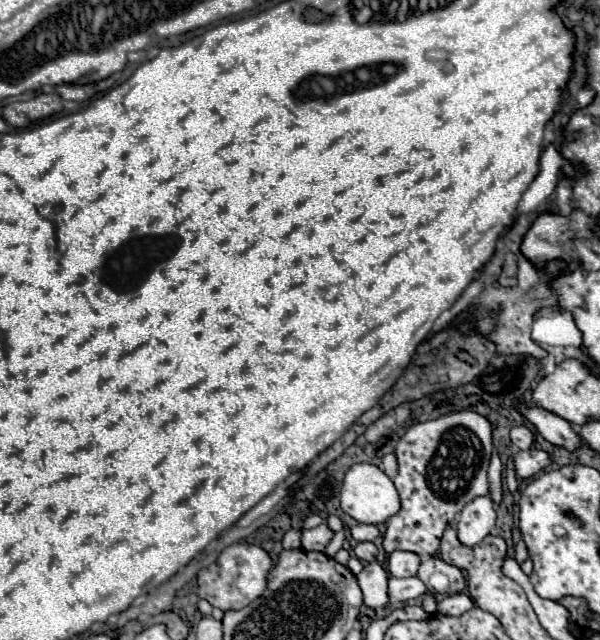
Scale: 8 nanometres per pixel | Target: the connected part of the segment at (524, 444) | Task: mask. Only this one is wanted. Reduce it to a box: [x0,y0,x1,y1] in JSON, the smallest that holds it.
[509,426,533,450]

